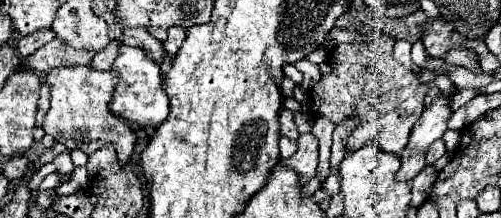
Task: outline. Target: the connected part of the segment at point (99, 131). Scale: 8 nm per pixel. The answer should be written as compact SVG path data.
M89 65L67 67L51 71L45 81L51 85L51 109L43 121L45 133L67 149L81 149L91 155L105 145L113 145L117 149L119 163L127 163L131 159L137 137L135 131L107 107L105 97L113 95L117 81L109 71L93 71Z

